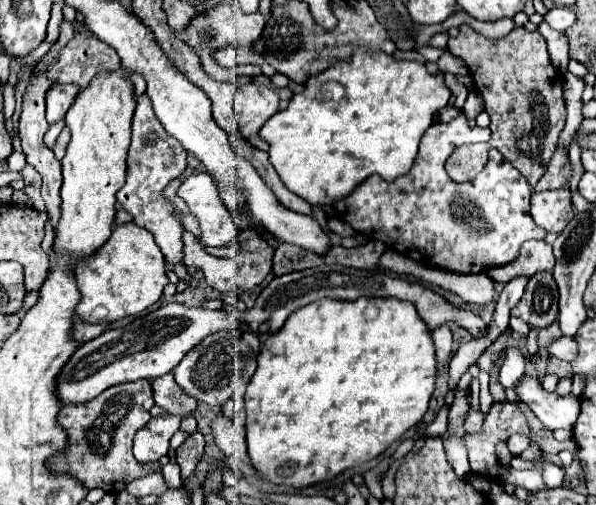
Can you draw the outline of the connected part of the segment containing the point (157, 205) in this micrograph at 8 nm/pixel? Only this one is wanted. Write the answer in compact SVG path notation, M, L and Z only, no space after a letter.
M147 93L137 97L137 109L135 109L135 117L133 117L133 137L131 137L131 147L129 147L129 157L127 157L127 181L121 187L121 191L117 193L117 201L133 215L133 221L141 227L147 227L153 235L157 245L161 247L165 261L167 261L167 269L171 269L173 263L183 263L183 221L181 221L181 211L163 195L163 189L177 177L181 177L181 173L187 169L187 151L181 147L181 143L177 143L177 139L173 139L159 123L159 119L153 113L153 107L149 103Z

